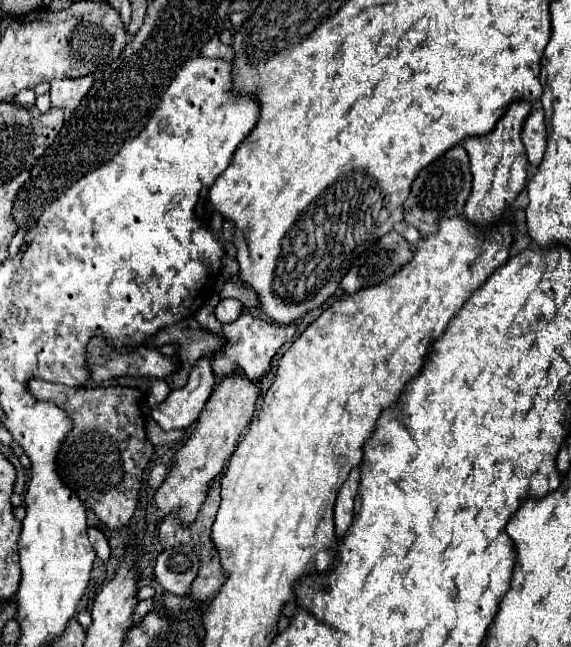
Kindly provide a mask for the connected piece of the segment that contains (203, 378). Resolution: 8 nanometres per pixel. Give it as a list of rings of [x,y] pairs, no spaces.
[[[200,358],[190,372],[188,384],[180,390],[172,390],[168,394],[168,398],[152,410],[152,418],[158,422],[158,426],[162,430],[184,430],[184,428],[188,428],[192,422],[196,422],[198,414],[202,412],[206,400],[210,398],[210,394],[214,390],[214,384],[216,384],[214,374],[210,374],[210,358]]]

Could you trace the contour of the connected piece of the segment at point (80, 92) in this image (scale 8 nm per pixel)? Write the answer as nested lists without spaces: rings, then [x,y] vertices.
[[[66,78],[66,80],[54,80],[50,82],[52,90],[50,90],[50,100],[52,100],[52,108],[64,108],[68,112],[74,112],[76,106],[80,104],[80,100],[86,96],[86,92],[92,86],[92,78]]]

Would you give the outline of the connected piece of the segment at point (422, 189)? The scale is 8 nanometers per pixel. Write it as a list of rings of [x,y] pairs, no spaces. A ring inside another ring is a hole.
[[[462,146],[450,148],[446,154],[442,154],[438,160],[434,160],[418,174],[410,198],[404,202],[404,218],[408,224],[416,226],[424,236],[436,234],[442,218],[456,218],[462,214],[470,192],[472,192],[472,172],[468,154]]]

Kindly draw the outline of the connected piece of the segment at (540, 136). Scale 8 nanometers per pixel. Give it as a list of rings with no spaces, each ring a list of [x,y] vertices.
[[[534,106],[534,110],[524,122],[522,144],[526,148],[526,156],[530,164],[538,166],[546,148],[546,126],[544,126],[544,112],[540,106]]]

